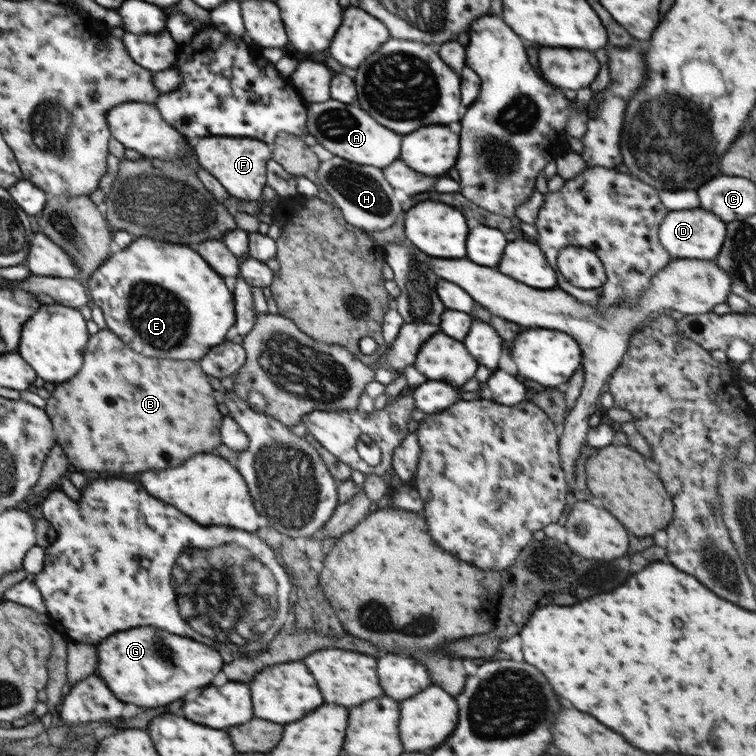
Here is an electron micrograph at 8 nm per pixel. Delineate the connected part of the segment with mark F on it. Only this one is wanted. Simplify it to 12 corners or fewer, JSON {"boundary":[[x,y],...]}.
{"boundary":[[247,137],[193,142],[230,196],[262,199],[272,150]]}

